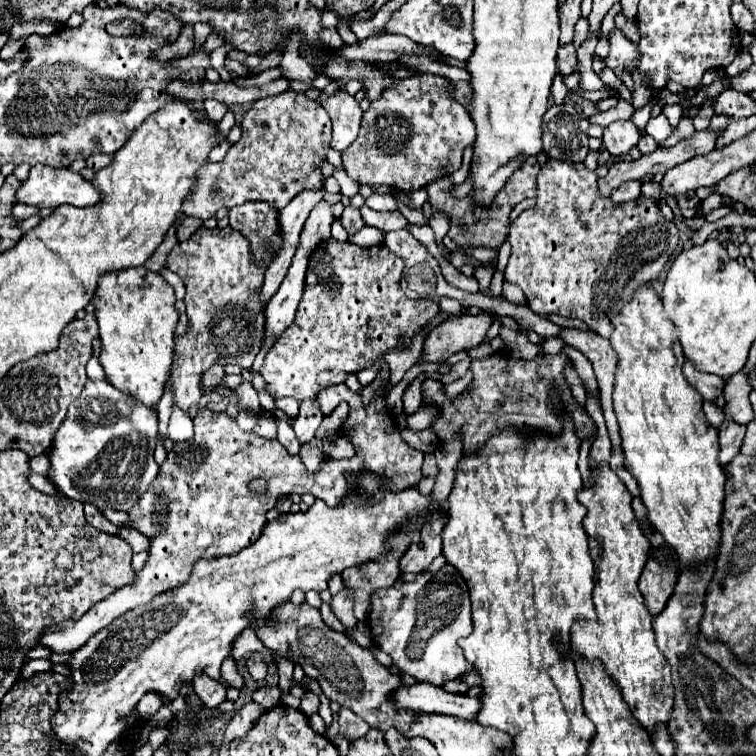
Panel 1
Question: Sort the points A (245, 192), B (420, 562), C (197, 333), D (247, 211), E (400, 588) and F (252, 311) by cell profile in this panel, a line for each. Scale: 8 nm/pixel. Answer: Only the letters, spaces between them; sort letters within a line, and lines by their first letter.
A
B
C F
D
E

